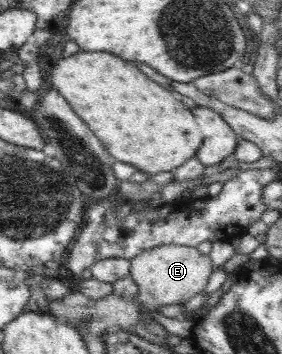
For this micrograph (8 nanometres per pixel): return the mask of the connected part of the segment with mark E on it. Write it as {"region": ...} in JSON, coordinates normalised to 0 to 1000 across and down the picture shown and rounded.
{"region":[[[567,692],[507,706],[457,737],[457,780],[493,814],[486,842],[528,876],[603,859],[649,862],[670,842],[709,831],[730,814],[759,760],[741,720],[681,695]]]}

